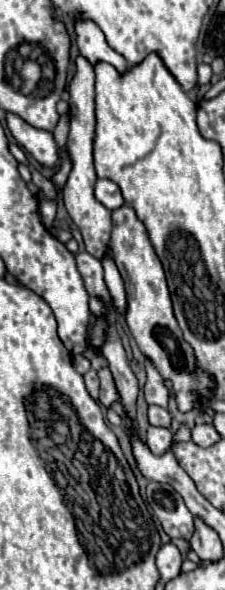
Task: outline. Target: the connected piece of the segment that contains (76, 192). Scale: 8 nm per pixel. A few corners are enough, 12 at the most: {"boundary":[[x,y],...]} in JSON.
{"boundary":[[75,57],[65,207],[85,249],[109,255],[111,211],[93,195],[95,73]]}

